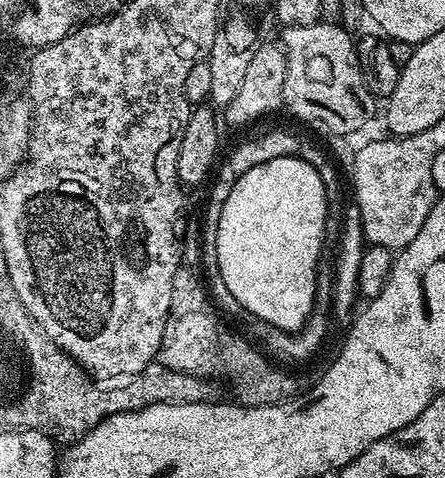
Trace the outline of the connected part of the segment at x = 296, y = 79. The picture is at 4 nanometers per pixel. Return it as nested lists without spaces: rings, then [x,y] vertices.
[[[317,21],[301,27],[285,26],[280,32],[279,42],[286,57],[286,79],[284,81],[283,106],[292,115],[297,115],[304,123],[329,131],[332,135],[352,135],[368,123],[368,110],[374,97],[368,91],[366,81],[362,81],[360,66],[356,60],[356,44],[353,36],[348,36],[336,21]]]

